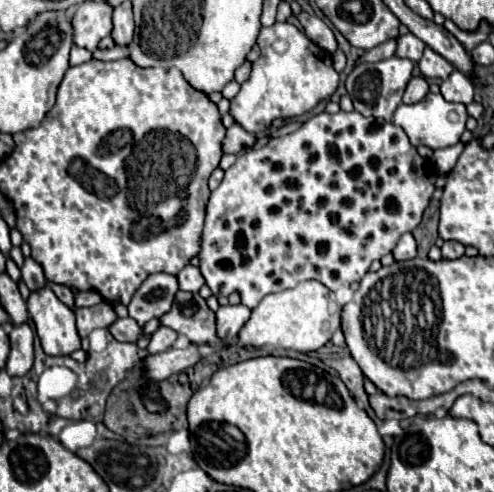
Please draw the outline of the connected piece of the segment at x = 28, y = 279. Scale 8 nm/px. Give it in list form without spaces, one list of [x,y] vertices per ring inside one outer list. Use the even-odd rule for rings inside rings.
[[[26,258],[24,266],[22,266],[22,280],[24,280],[26,286],[30,288],[30,292],[40,290],[40,288],[46,286],[44,272],[42,272],[42,268],[40,268],[32,258]]]

